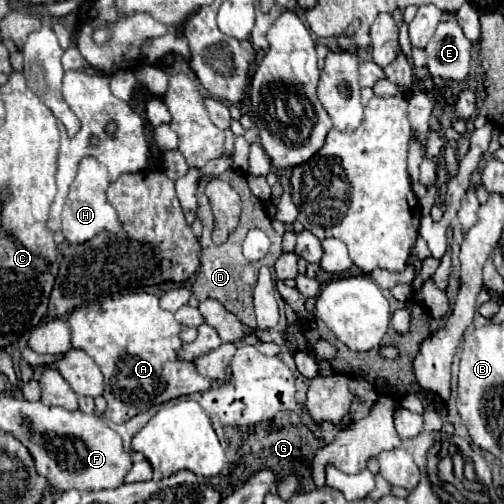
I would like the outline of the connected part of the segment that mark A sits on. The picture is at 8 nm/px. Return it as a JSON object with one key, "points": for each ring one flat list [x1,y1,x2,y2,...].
{"points":[[131,292,114,297,107,297,102,302,94,302,89,305,82,305,82,308,76,308,70,318,68,318,70,330,72,330,72,348,80,348,88,352,94,362,100,366,104,374,104,398,108,402,104,418,122,424,130,420,132,416,158,406,162,402,188,396,194,392,204,392,214,386,216,380,202,376,196,370,194,362,184,362,178,358,182,350,182,340,180,340,180,330,182,324,174,320,174,314,164,310,160,306,158,296,148,292]]}

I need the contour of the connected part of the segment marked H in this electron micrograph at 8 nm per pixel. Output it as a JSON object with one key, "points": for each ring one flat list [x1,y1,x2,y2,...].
{"points":[[84,158,80,162,78,176,74,184,70,186,70,194,66,198,64,210,62,210,62,234,70,244,84,244,98,236,100,232,112,232,118,234,122,230,122,220,118,218,116,210,108,204,104,188,108,188,108,170,94,158]]}

